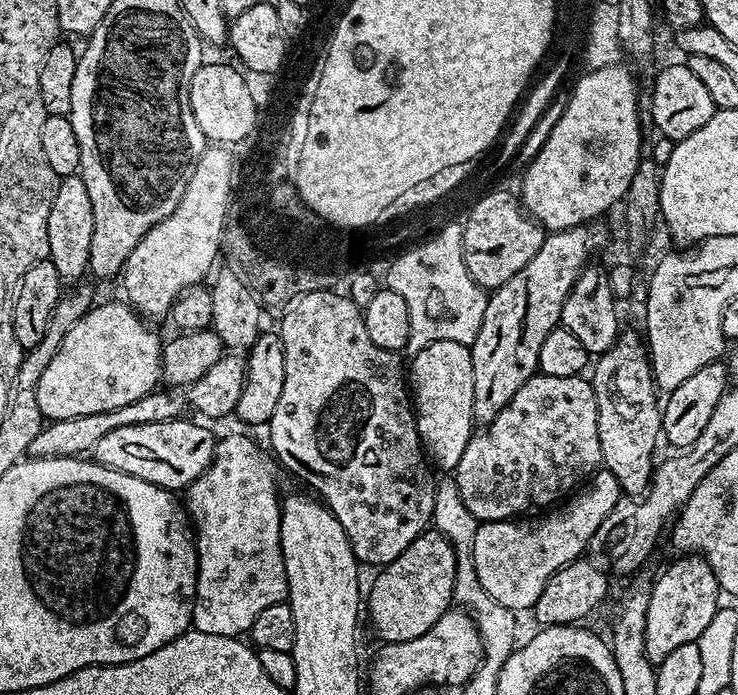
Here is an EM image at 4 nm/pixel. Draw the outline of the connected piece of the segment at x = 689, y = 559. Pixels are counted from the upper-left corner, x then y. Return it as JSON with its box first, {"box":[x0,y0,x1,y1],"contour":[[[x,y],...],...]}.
{"box":[644,554,722,662],"contour":[[[684,554],[676,560],[660,577],[652,580],[652,590],[648,593],[648,609],[646,610],[646,628],[644,630],[644,655],[653,662],[666,658],[677,646],[695,644],[699,635],[702,634],[721,603],[722,589],[716,575],[704,557],[699,554]]]}

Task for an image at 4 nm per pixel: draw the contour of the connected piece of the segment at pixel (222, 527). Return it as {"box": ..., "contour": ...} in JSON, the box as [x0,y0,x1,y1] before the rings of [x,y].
{"box":[186,435,288,637],"contour":[[[221,435],[210,466],[186,489],[186,515],[194,529],[196,546],[196,597],[192,600],[190,624],[197,632],[243,637],[266,606],[283,604],[288,599],[288,579],[280,549],[282,496],[276,493],[273,461],[269,460],[264,460],[259,446],[250,437]]]}

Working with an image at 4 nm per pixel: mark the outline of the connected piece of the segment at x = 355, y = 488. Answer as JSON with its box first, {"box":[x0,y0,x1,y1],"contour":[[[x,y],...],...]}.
{"box":[266,291,437,566],"contour":[[[339,291],[306,293],[296,300],[283,315],[285,316],[280,320],[278,331],[286,362],[286,383],[282,386],[282,398],[278,398],[278,406],[274,406],[274,414],[268,419],[266,425],[268,440],[272,443],[273,450],[276,451],[277,457],[275,456],[275,459],[278,464],[278,459],[280,459],[281,466],[289,468],[294,475],[301,476],[313,488],[311,491],[334,514],[334,518],[338,518],[342,530],[346,530],[346,538],[361,565],[383,566],[394,562],[394,558],[398,558],[398,554],[405,552],[410,546],[410,542],[417,540],[420,533],[432,524],[437,481],[437,477],[432,476],[433,469],[430,467],[425,450],[420,444],[420,435],[416,429],[416,413],[410,399],[410,388],[406,383],[405,361],[404,364],[400,361],[402,359],[401,353],[382,350],[382,346],[374,346],[374,342],[370,342],[370,334],[366,334],[363,311],[353,300],[349,300],[347,295],[341,294]]]}

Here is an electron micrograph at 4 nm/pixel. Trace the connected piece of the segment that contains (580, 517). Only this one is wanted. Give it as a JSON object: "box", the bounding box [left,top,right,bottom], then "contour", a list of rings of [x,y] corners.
{"box":[474,470,621,610],"contour":[[[600,470],[575,495],[543,514],[514,520],[483,521],[474,534],[474,570],[478,574],[478,582],[482,582],[482,590],[486,594],[490,594],[490,598],[494,598],[494,602],[502,602],[502,606],[507,608],[513,610],[535,609],[548,579],[558,569],[565,568],[572,561],[581,559],[585,555],[584,547],[587,549],[591,545],[598,526],[602,526],[606,514],[610,514],[610,510],[614,510],[614,506],[621,498],[620,484],[614,478],[614,474],[610,474],[607,470]]]}

